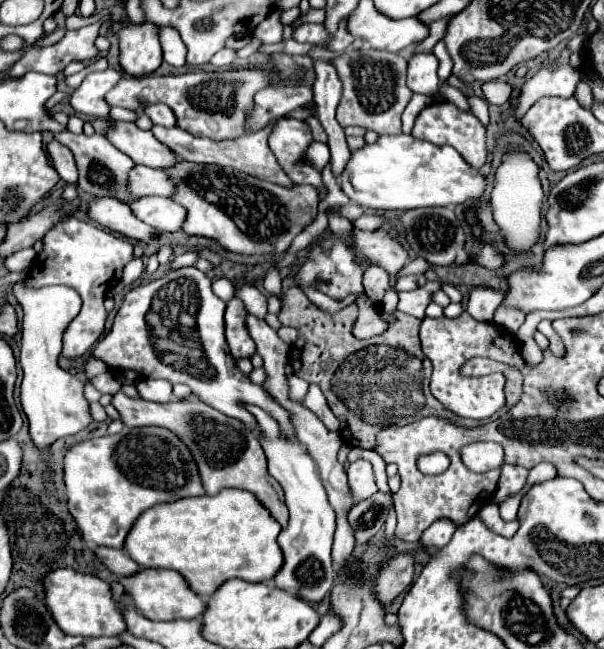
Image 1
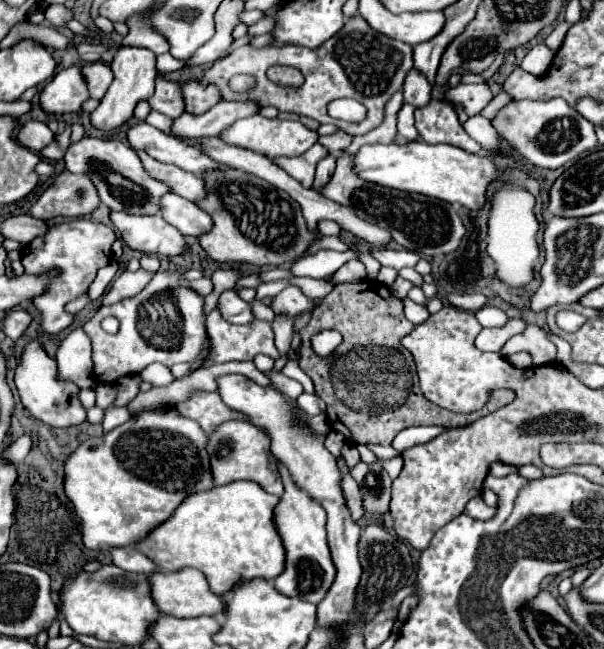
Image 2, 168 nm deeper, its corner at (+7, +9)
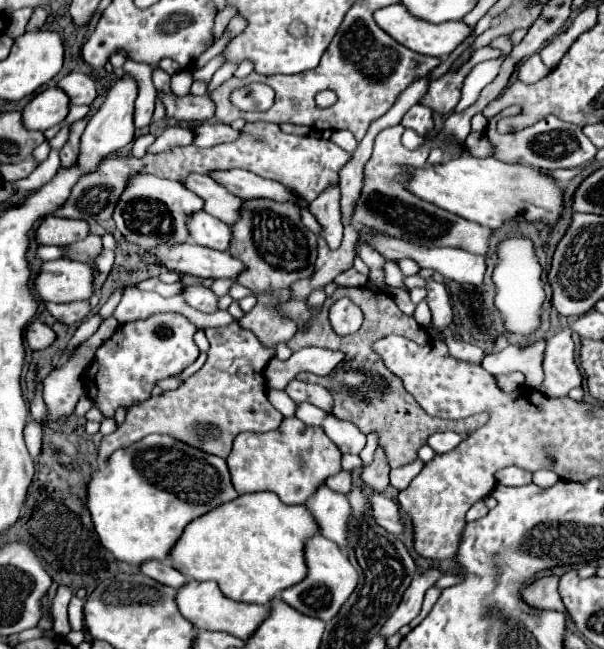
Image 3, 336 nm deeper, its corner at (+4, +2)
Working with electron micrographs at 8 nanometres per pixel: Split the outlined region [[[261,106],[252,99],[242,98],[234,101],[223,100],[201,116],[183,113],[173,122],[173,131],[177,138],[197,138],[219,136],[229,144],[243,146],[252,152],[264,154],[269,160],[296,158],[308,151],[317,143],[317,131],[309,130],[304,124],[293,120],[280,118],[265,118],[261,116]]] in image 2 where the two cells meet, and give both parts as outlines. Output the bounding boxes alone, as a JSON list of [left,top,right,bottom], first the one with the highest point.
[[173,99,261,138],[219,114,319,160]]

